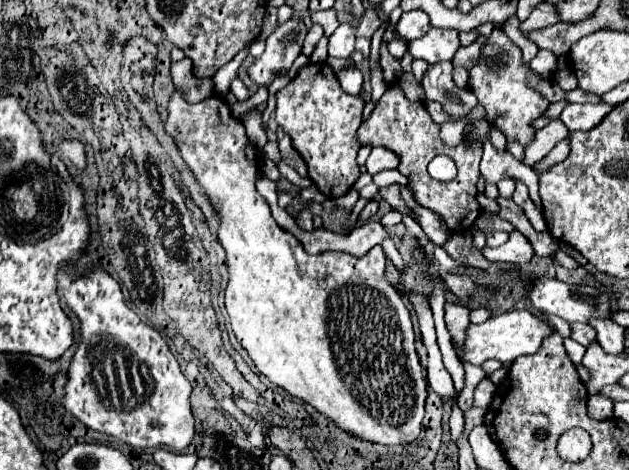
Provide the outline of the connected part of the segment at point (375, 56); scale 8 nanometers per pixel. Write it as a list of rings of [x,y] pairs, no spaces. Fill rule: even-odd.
[[[383,21],[381,27],[374,33],[371,40],[371,53],[369,56],[370,70],[371,70],[371,100],[377,104],[380,97],[387,89],[387,83],[383,79],[382,70],[379,65],[380,47],[383,33],[388,27],[388,21]]]

